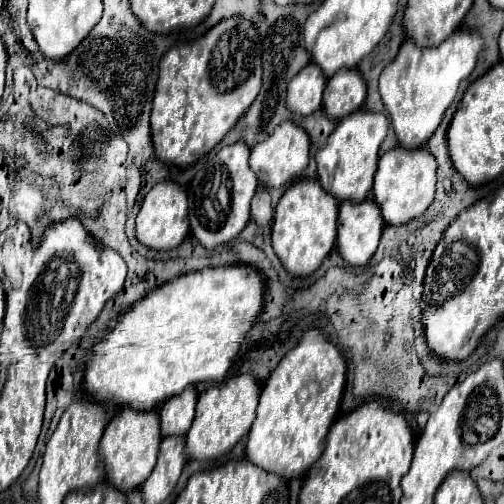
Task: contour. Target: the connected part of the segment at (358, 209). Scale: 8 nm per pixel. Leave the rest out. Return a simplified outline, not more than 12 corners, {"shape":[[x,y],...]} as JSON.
{"shape":[[373,200],[339,206],[337,250],[365,266],[385,220]]}

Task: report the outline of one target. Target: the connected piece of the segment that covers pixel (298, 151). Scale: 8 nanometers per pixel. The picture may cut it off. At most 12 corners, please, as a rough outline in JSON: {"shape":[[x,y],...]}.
{"shape":[[279,124],[251,148],[263,186],[297,180],[309,164],[307,132]]}

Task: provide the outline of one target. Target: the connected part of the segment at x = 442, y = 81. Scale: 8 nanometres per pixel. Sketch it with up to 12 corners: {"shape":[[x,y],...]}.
{"shape":[[457,28],[437,48],[407,38],[379,78],[403,148],[439,126],[483,50]]}

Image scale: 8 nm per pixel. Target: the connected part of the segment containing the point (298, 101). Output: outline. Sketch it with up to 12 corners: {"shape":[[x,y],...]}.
{"shape":[[307,64],[287,88],[287,108],[307,116],[321,108],[325,74]]}

